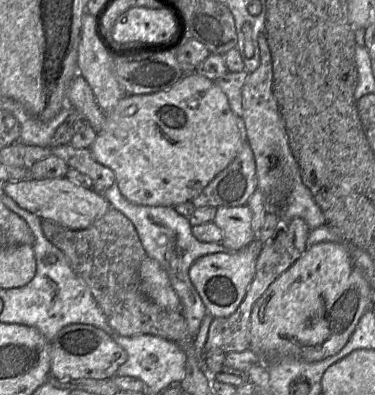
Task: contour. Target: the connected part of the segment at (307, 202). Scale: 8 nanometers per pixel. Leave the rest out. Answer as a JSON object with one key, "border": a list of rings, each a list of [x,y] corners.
{"border":[[[265,35],[259,36],[258,43],[260,50],[260,65],[254,72],[248,74],[242,88],[242,97],[245,140],[247,140],[254,153],[256,163],[257,187],[262,193],[264,202],[264,224],[258,233],[258,239],[262,244],[264,244],[281,228],[283,228],[286,224],[295,218],[303,219],[310,230],[325,225],[325,218],[320,207],[315,202],[310,190],[302,182],[299,166],[292,154],[288,143],[284,121],[273,94],[272,57]]]}

